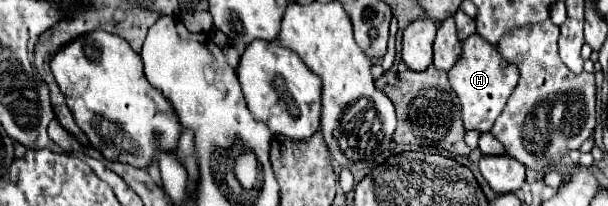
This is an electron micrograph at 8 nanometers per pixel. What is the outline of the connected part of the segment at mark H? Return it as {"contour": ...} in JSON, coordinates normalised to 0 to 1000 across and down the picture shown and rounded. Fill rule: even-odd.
{"contour":[[[778,160],[762,199],[762,257],[752,316],[738,345],[738,403],[745,413],[745,442],[752,451],[758,490],[762,539],[762,597],[765,626],[785,626],[791,646],[808,636],[811,597],[824,558],[840,442],[847,432],[854,393],[854,335],[850,316],[831,296],[821,257],[821,228],[811,209],[801,209],[791,170]]]}

